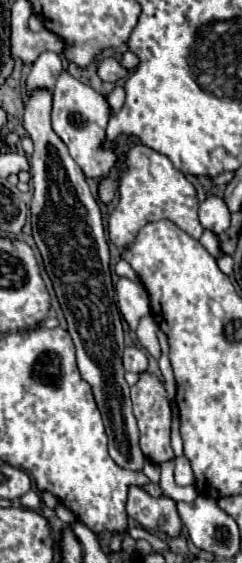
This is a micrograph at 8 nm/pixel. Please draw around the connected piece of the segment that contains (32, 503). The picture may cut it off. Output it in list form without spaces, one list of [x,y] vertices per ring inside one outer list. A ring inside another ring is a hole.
[[[35,489],[30,490],[22,496],[20,501],[23,507],[32,510],[39,510],[42,503],[41,496]]]

